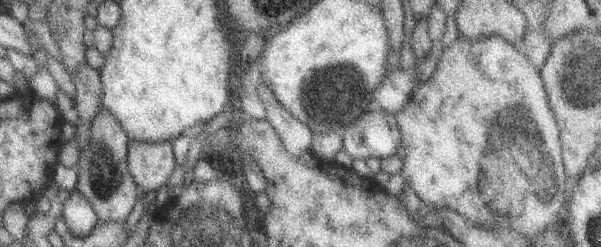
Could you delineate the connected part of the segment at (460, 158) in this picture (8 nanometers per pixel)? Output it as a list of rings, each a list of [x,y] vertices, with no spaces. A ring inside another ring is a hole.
[[[457,36],[442,51],[431,77],[423,84],[415,86],[403,108],[392,114],[399,133],[400,147],[405,153],[397,161],[395,168],[403,177],[404,182],[407,182],[407,186],[413,190],[413,194],[419,198],[422,210],[447,209],[447,211],[457,213],[461,219],[468,220],[469,224],[482,226],[482,228],[494,226],[489,208],[475,194],[477,176],[479,176],[479,164],[475,162],[487,148],[491,118],[495,118],[495,114],[499,114],[501,110],[509,110],[509,108],[511,110],[521,108],[521,112],[527,114],[529,120],[535,124],[535,132],[543,132],[537,136],[545,144],[549,160],[553,164],[553,176],[557,180],[553,182],[553,186],[559,192],[563,192],[563,186],[565,186],[563,180],[566,174],[561,166],[561,156],[559,156],[561,150],[559,130],[549,110],[545,92],[539,80],[539,72],[535,72],[535,68],[523,57],[519,46],[509,44],[499,36],[484,36],[473,42],[467,42]]]

